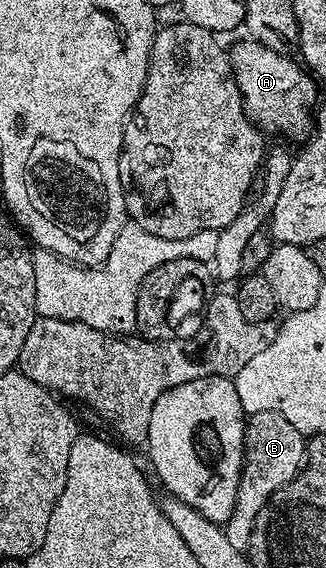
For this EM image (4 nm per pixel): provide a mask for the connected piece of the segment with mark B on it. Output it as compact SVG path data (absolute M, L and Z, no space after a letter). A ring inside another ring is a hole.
M273 411L252 413L246 418L243 431L243 470L239 476L237 499L233 503L233 515L225 523L229 544L246 550L251 544L253 527L261 507L299 474L305 460L305 437L285 419L285 415Z

